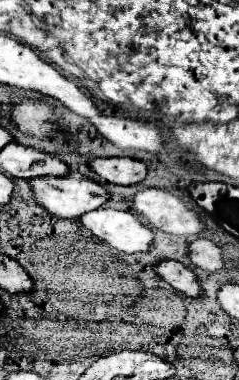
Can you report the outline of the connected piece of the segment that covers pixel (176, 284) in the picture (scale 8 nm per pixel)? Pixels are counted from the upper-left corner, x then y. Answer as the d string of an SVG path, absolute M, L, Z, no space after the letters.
M161 261L157 267L157 273L181 295L189 297L189 299L197 299L203 295L203 287L199 285L195 273L185 267L179 261Z

